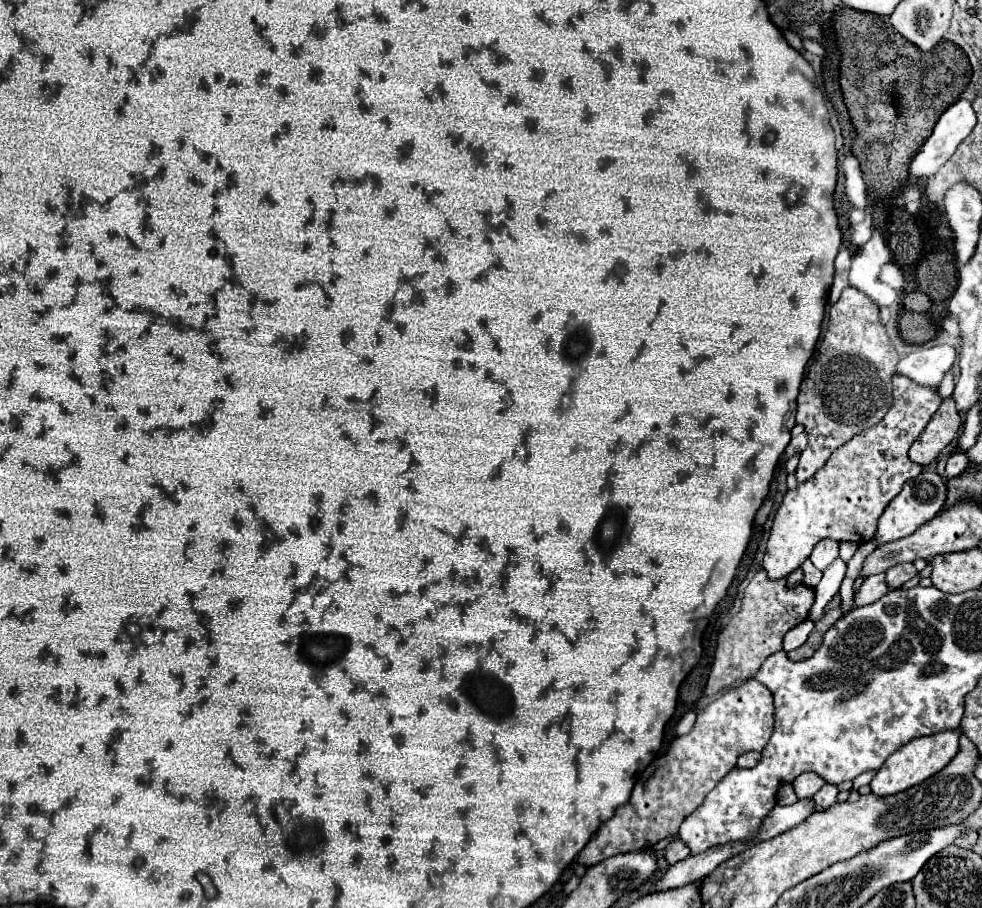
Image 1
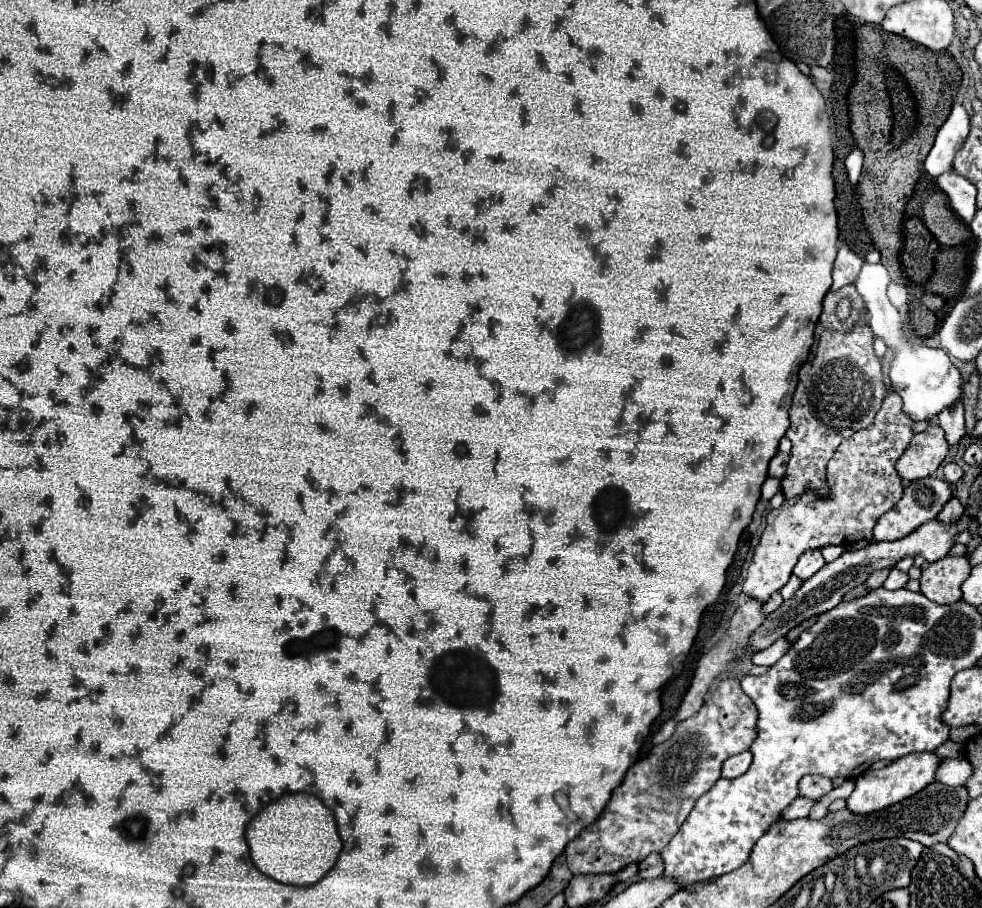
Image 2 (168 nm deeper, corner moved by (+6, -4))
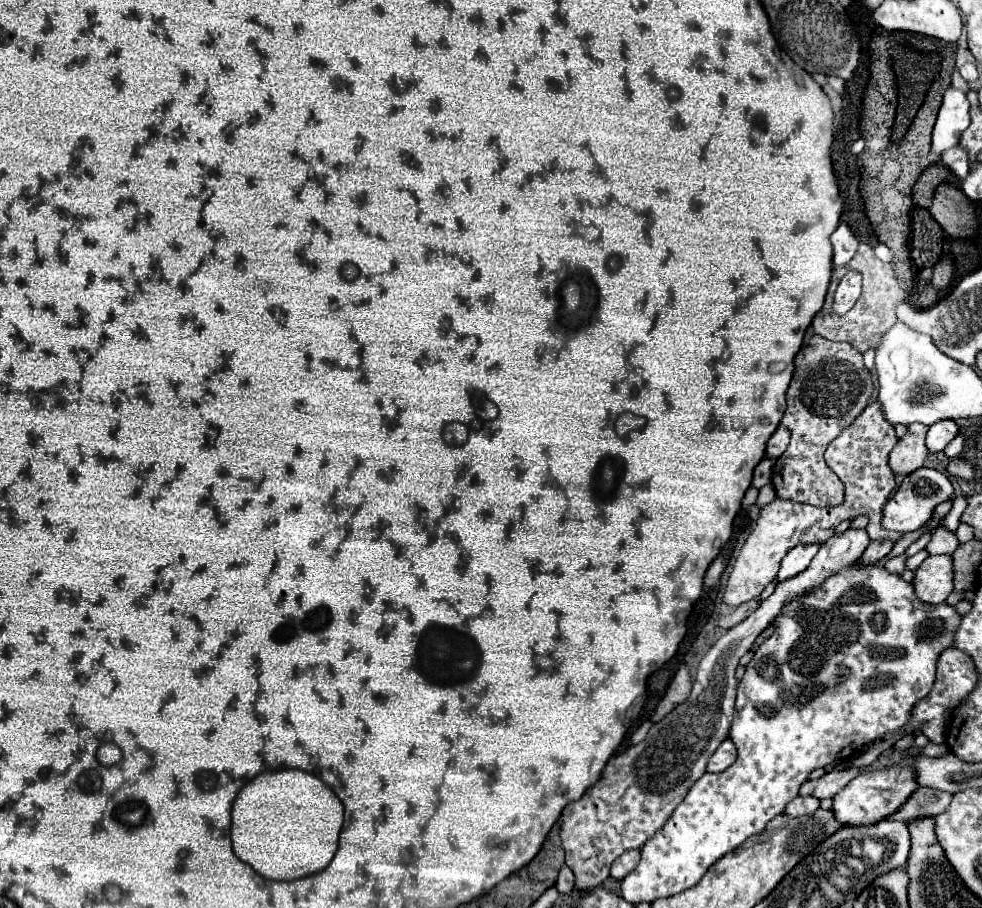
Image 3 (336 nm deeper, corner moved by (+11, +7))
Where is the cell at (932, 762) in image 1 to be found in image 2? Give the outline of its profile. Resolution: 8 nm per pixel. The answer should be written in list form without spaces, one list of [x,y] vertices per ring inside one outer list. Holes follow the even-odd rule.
[[[913,753],[913,755],[905,755],[893,761],[891,765],[883,769],[869,769],[857,777],[855,791],[847,799],[847,809],[853,811],[855,815],[869,815],[885,807],[891,807],[895,803],[901,803],[903,799],[915,795],[917,791],[933,783],[937,767],[939,767],[939,757],[935,753]]]

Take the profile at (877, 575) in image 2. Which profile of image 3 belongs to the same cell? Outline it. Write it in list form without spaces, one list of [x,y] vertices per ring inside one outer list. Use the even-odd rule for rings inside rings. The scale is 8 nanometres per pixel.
[[[874,540],[874,542],[870,542],[870,546],[866,548],[866,552],[862,554],[860,562],[862,562],[864,566],[876,564],[876,562],[882,560],[890,550],[892,550],[892,542],[878,542],[878,540]]]

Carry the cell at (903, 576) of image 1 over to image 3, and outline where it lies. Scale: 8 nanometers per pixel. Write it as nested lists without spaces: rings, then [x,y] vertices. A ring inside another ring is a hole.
[[[896,556],[896,558],[890,558],[884,568],[890,572],[890,574],[902,574],[906,570],[906,556]]]

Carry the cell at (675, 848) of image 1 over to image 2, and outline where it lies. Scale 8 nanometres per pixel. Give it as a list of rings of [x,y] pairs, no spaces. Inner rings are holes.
[[[653,853],[639,863],[639,879],[655,879],[661,873],[663,873],[663,859],[659,853]]]

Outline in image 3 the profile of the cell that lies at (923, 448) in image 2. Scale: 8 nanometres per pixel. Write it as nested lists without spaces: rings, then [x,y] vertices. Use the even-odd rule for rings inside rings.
[[[910,424],[904,438],[898,440],[894,450],[890,452],[890,468],[894,474],[910,474],[924,466],[930,450],[926,446],[928,426]]]

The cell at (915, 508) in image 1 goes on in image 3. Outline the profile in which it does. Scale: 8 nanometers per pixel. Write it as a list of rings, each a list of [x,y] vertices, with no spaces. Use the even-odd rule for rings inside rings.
[[[918,468],[912,474],[908,474],[904,478],[904,482],[900,484],[900,488],[896,490],[896,494],[886,502],[884,512],[882,512],[882,526],[886,530],[894,530],[894,532],[912,532],[922,528],[930,516],[936,504],[950,500],[952,496],[952,482],[948,480],[948,476],[936,468]]]

